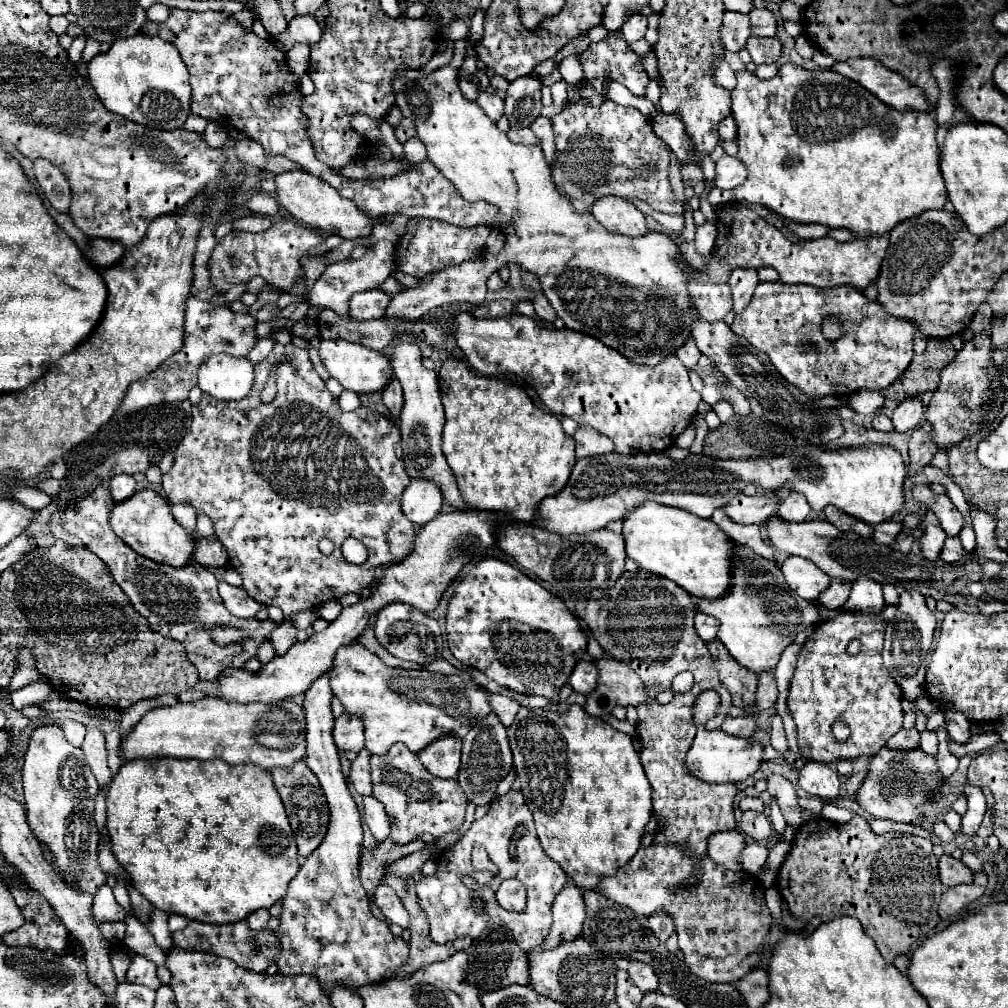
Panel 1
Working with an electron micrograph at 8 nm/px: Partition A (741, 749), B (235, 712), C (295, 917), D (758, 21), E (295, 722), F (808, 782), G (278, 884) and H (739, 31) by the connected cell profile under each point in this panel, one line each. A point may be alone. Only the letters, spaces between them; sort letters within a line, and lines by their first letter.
A
B E
C
D
F
G
H

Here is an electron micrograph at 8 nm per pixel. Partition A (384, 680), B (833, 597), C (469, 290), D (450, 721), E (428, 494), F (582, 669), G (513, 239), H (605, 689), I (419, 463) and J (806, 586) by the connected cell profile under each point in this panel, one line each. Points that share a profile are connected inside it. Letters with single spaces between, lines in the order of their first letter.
A D
B
C G
E
F
H
I
J

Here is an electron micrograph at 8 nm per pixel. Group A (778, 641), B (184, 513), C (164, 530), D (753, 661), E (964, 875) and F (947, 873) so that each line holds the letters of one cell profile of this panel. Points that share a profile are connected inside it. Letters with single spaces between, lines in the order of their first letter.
A D
B
C
E F

